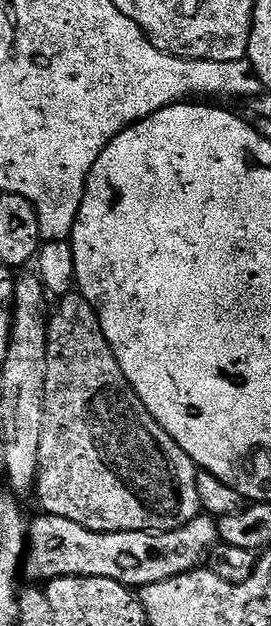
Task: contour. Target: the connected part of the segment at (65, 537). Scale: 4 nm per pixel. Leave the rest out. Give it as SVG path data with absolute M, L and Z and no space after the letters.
M202 512L195 520L174 530L139 532L95 532L63 516L42 513L28 523L27 553L23 574L37 584L55 578L106 578L130 588L140 588L159 580L204 567L212 548L219 542L217 518Z

